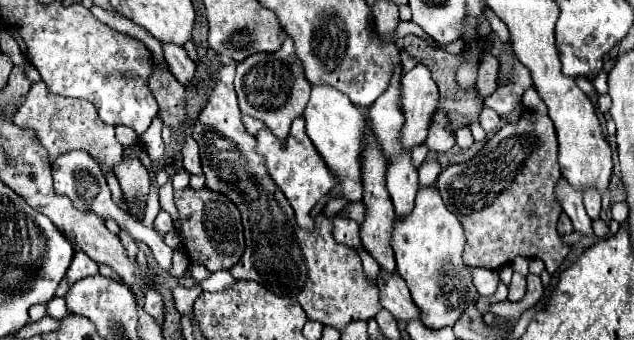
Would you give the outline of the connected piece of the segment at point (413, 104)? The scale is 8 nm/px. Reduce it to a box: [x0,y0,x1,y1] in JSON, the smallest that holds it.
[401,64,439,148]

